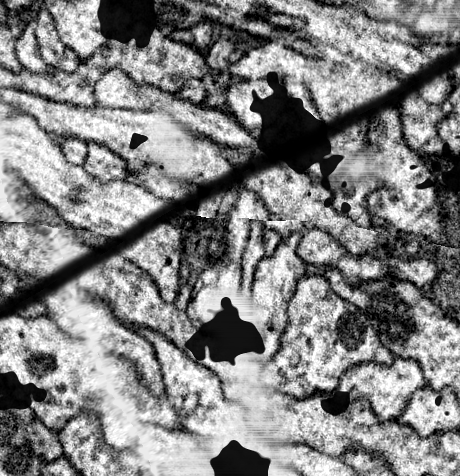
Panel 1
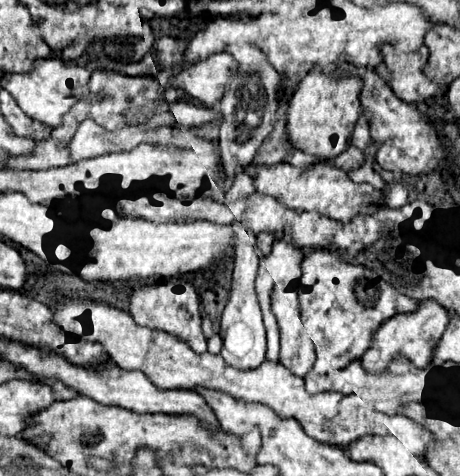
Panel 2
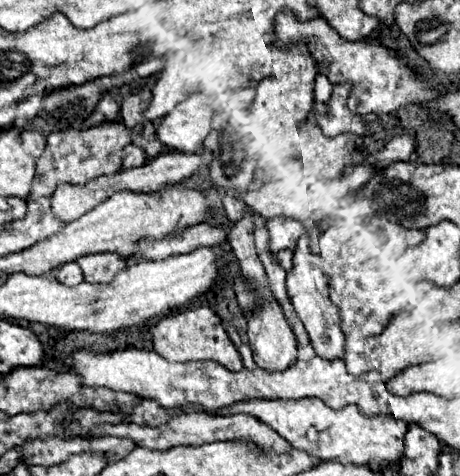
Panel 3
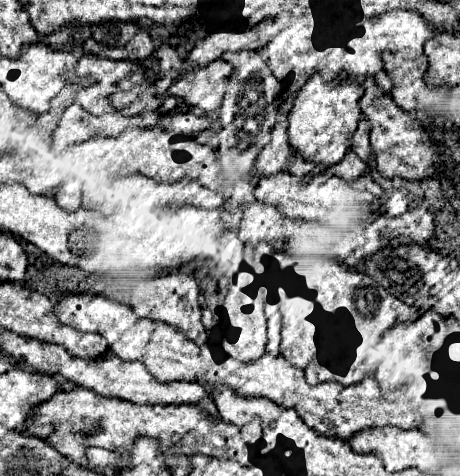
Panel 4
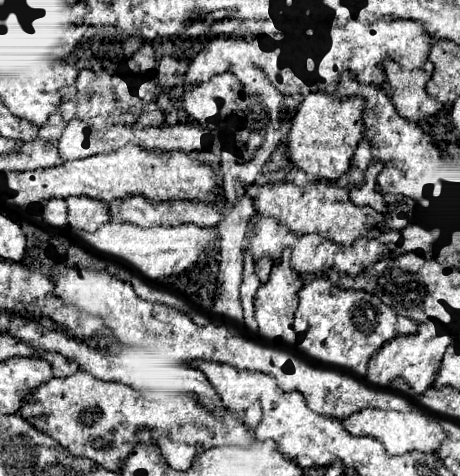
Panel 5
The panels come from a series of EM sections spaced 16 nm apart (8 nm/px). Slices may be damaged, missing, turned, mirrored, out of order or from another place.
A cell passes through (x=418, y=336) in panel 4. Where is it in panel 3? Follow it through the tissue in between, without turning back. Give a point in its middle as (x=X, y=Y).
(x=438, y=259)

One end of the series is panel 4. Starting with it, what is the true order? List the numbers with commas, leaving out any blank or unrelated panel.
4, 2, 5, 1, 3

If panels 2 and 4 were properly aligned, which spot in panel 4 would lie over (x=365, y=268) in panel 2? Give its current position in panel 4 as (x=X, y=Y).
(x=365, y=277)

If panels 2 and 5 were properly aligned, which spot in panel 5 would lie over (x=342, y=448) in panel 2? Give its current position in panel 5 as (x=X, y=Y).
(x=343, y=422)

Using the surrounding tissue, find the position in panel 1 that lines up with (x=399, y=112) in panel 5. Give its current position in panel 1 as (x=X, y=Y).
(x=406, y=139)

